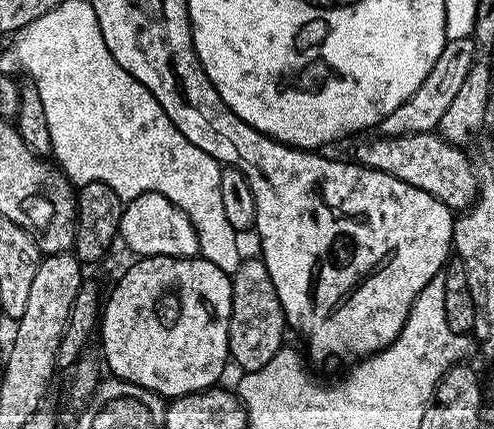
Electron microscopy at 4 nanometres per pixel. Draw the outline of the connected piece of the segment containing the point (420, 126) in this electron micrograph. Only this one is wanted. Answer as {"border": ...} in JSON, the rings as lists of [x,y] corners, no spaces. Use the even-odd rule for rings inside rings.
{"border":[[[472,39],[448,41],[435,66],[431,66],[431,74],[423,78],[423,86],[403,102],[403,106],[397,107],[387,119],[382,120],[379,125],[381,136],[406,136],[407,134],[423,134],[424,132],[437,132],[441,127],[443,114],[447,114],[455,94],[467,82],[467,74],[473,65],[473,53],[475,49]]]}

